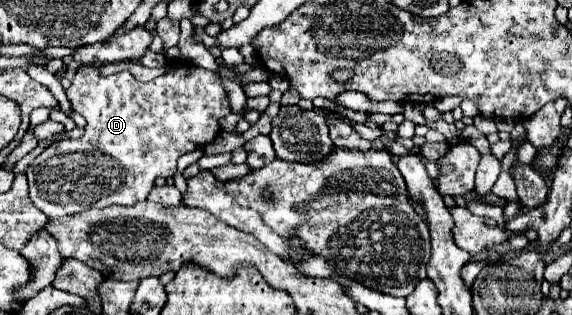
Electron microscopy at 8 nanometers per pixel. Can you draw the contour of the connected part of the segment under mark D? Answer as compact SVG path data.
M99 64L81 66L67 90L75 112L85 116L85 134L77 140L61 140L41 152L27 168L29 200L47 218L61 218L89 208L107 208L113 204L133 206L147 198L155 178L169 178L177 172L177 158L215 140L219 120L231 112L221 76L193 64L181 64L175 70L151 80L139 82L129 70L111 76L99 74Z

